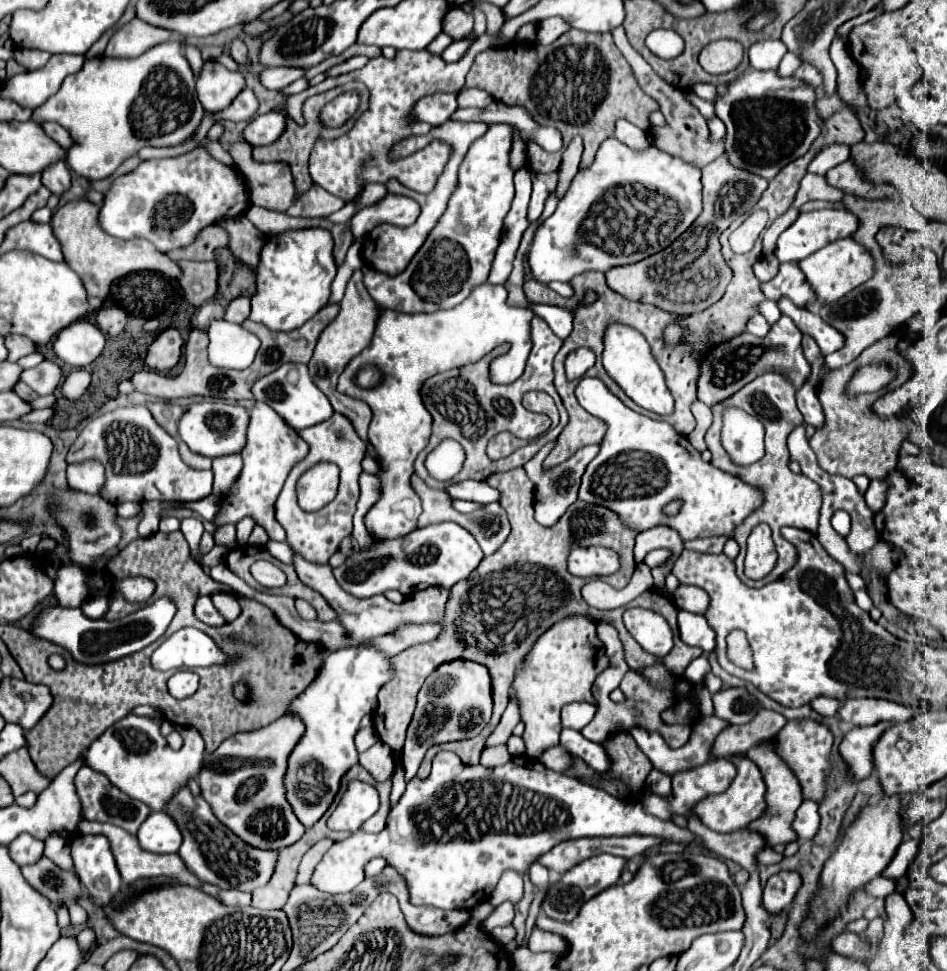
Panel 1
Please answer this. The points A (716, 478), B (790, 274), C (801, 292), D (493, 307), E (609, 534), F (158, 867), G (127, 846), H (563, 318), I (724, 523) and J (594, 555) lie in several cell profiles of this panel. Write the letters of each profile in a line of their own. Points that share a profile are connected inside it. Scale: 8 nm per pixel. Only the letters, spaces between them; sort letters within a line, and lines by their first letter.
A I
B C
D
E
F G
H
J

